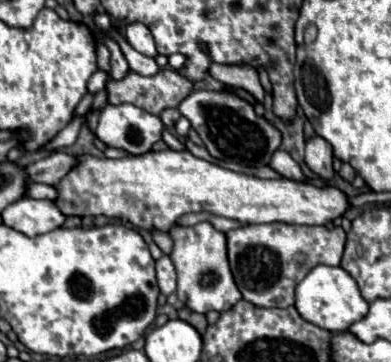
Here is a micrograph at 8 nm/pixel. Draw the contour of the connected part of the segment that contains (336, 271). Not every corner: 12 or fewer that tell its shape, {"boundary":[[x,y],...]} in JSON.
{"boundary":[[318,264],[296,286],[296,310],[344,332],[368,312],[340,266]]}

